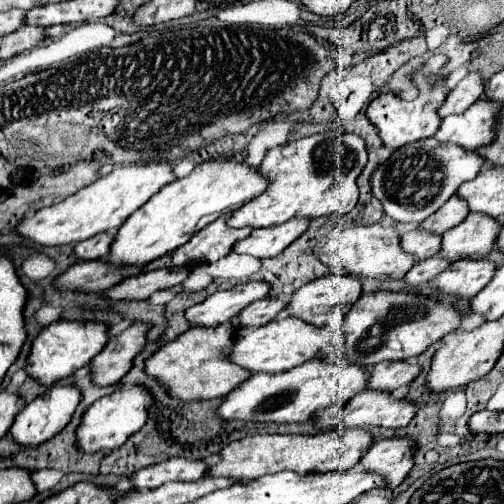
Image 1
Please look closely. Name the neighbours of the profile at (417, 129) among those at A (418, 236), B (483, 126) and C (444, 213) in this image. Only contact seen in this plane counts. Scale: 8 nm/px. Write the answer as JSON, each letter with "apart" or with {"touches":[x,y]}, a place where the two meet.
{"A":"apart","B":{"touches":[439,126]},"C":"apart"}

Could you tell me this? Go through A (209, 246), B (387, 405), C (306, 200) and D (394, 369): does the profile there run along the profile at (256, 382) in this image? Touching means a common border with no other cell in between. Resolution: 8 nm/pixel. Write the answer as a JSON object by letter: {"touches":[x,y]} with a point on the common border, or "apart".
{"A":"apart","B":{"touches":[339,405]},"C":"apart","D":{"touches":[369,377]}}

